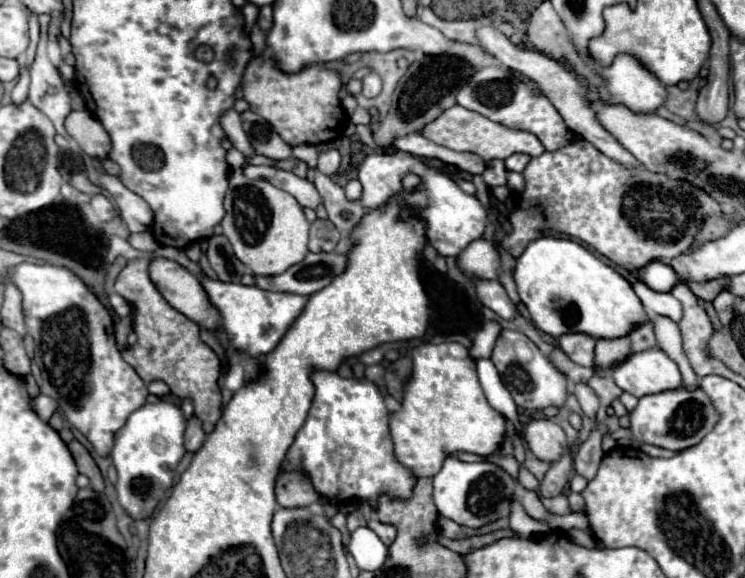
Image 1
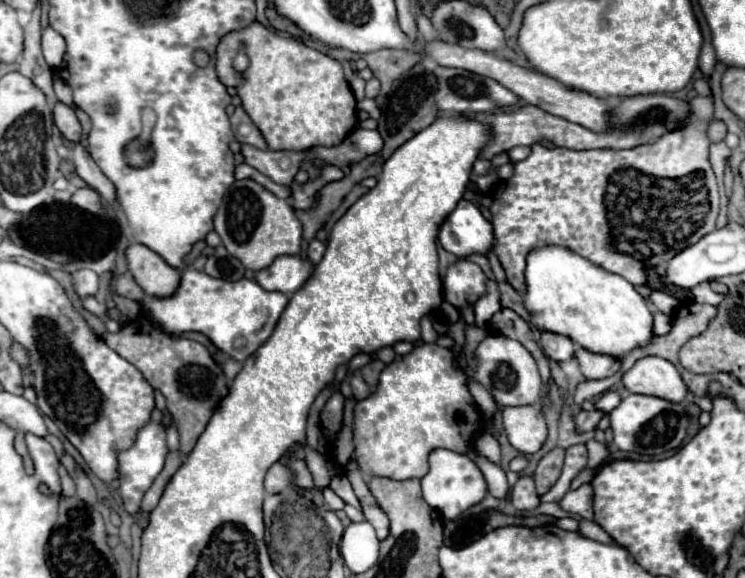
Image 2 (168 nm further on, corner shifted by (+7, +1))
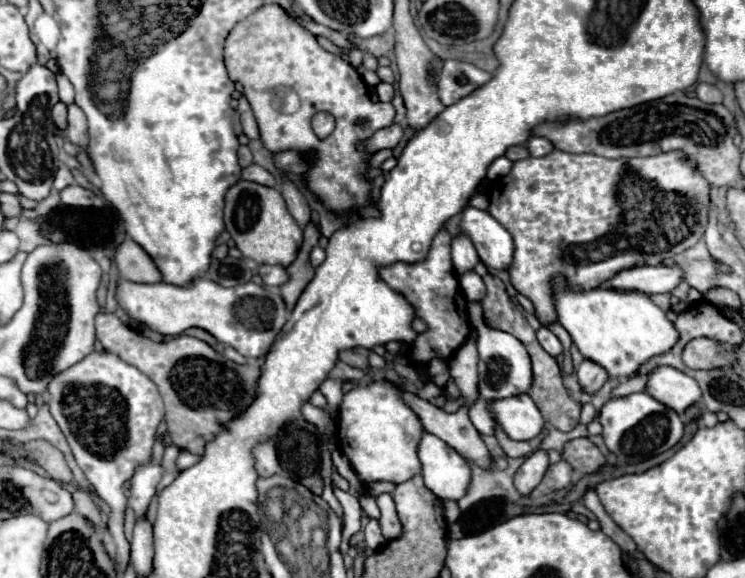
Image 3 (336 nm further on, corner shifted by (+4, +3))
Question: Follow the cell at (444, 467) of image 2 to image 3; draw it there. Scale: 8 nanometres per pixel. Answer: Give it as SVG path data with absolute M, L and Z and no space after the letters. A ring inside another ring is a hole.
M425 432L419 442L421 476L425 486L441 500L461 500L471 484L471 468L453 448Z

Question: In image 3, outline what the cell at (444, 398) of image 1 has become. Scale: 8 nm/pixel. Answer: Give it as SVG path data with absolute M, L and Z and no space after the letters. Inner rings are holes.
M375 380L369 386L353 388L343 396L339 414L339 450L349 458L357 478L363 484L377 480L405 482L421 474L417 446L425 428L419 416L403 402L401 390L385 380ZM345 408L345 414L343 414ZM345 434L345 444L343 444Z

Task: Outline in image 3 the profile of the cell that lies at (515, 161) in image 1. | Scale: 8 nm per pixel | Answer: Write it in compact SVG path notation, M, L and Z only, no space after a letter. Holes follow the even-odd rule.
M529 138L525 146L529 148L531 156L545 156L545 154L549 154L553 150L553 144L549 140L545 140L545 138Z

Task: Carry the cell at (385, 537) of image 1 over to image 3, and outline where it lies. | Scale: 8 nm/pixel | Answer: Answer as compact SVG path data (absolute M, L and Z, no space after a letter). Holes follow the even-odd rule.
M381 494L377 498L377 506L381 510L381 518L379 518L379 526L381 526L381 534L385 540L393 540L401 534L401 522L397 518L395 512L395 504L391 494Z

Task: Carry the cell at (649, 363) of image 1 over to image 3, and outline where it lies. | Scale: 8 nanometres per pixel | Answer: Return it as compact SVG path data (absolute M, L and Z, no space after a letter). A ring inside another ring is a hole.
M657 366L649 372L647 394L655 400L661 400L665 406L683 414L691 404L699 402L701 390L699 384L673 366Z

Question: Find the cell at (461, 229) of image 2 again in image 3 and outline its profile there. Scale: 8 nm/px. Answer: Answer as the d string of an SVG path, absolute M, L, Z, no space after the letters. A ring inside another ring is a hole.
M467 206L459 222L459 232L473 242L485 266L495 270L509 268L513 258L513 238L489 212Z

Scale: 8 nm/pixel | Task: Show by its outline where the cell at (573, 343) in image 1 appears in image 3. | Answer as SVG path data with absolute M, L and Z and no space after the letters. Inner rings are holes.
M545 326L537 330L537 340L539 340L539 344L543 346L543 350L549 352L551 356L555 356L555 358L563 352L563 346L561 346L559 338L557 338L549 328L545 328Z

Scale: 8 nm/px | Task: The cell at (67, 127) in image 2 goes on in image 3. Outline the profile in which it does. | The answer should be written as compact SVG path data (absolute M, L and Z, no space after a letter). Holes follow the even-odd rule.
M57 102L53 106L53 122L57 124L57 128L65 130L67 128L67 106L63 102Z

